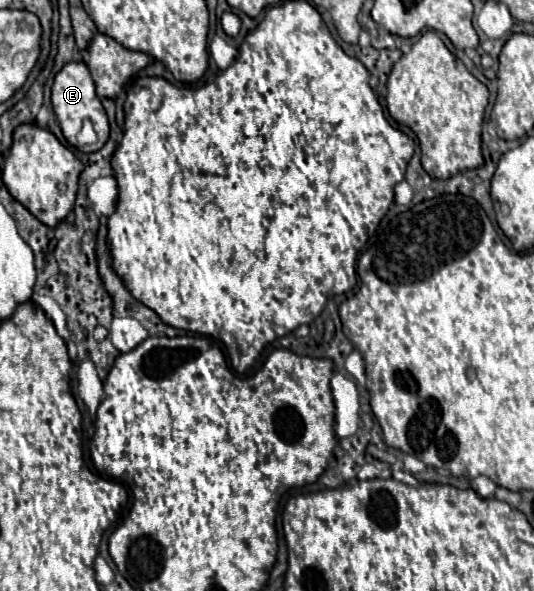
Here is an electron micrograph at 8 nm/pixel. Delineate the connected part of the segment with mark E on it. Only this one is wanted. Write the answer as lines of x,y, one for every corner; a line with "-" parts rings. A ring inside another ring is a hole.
68,62
54,78
54,84
52,84
52,110
58,118
58,124
62,128
62,134
64,138
76,146
76,134
80,132
82,128
82,122
88,118
92,124
94,124
94,130
98,134
98,142
88,146
88,150
84,152
96,152
104,146
104,142
108,140
108,132
110,132
110,126
108,126
108,118
106,118
106,110
100,102
100,98
96,96
94,92
94,82
92,82
92,76
90,76
90,70
86,68
84,62

